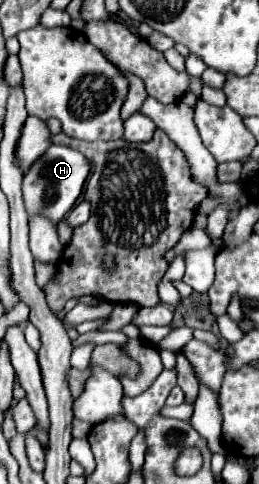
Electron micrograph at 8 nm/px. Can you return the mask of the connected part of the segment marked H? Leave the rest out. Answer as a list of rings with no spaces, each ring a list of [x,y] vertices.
[[[64,145],[48,147],[48,151],[30,165],[30,169],[24,173],[22,179],[22,197],[28,219],[40,215],[50,219],[54,225],[58,225],[80,197],[88,173],[90,173],[88,159],[80,151]]]

